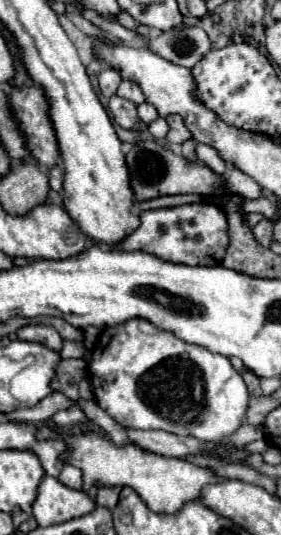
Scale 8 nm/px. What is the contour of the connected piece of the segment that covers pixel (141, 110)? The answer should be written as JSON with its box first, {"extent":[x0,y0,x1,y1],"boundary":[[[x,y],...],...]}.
{"extent":[137,102,158,124],"boundary":[[[147,102],[138,105],[137,112],[140,120],[142,120],[146,124],[151,123],[151,121],[154,121],[158,117],[158,113],[154,106]]]}

